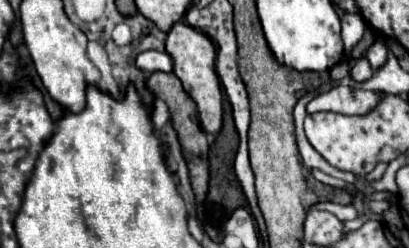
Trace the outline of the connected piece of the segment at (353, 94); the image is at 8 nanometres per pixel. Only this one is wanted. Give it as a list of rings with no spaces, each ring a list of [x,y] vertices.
[[[336,85],[332,91],[318,95],[310,101],[308,113],[316,111],[334,111],[342,115],[366,115],[374,111],[384,93],[378,91],[354,91],[344,85]]]

